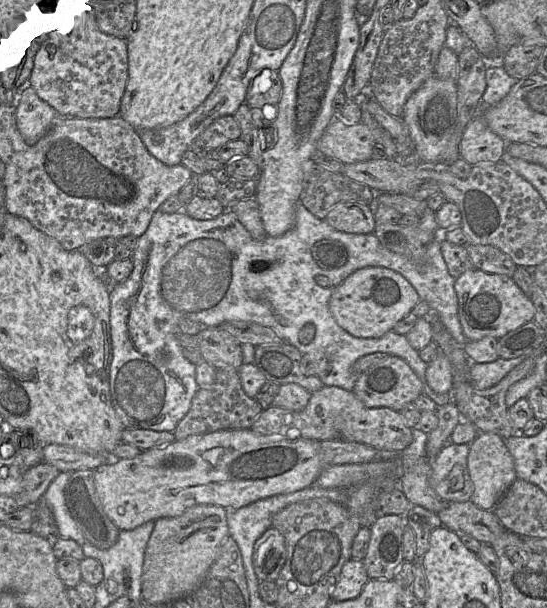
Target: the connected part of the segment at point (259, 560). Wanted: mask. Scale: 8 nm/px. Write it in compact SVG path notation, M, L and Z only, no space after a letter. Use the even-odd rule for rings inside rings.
M270 527L256 541L253 549L253 568L260 582L276 581L286 561L287 550L283 535Z

